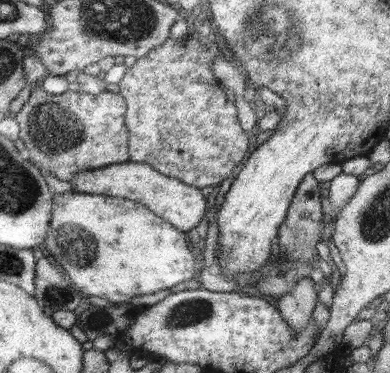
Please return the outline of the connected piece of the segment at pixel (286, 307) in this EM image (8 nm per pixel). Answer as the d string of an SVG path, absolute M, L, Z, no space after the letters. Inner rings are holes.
M300 278L287 294L277 300L277 309L295 333L308 326L315 304L317 296L313 290L313 279Z

